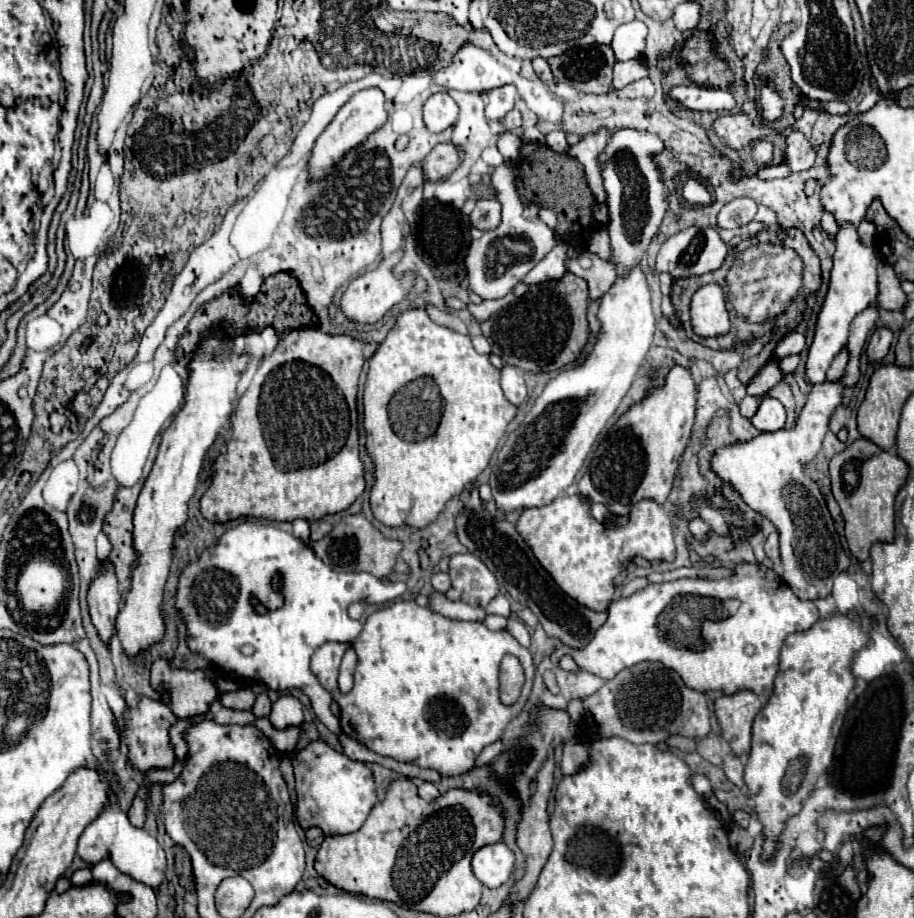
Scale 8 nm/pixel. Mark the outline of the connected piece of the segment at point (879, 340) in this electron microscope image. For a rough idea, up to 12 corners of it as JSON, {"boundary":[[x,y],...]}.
{"boundary":[[880,326],[870,336],[868,358],[882,360],[892,344],[892,330]]}

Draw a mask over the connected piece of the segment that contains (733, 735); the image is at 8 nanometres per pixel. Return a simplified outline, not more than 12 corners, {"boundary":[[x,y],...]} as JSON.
{"boundary":[[750,690],[720,696],[714,714],[734,754],[750,750],[762,704]]}

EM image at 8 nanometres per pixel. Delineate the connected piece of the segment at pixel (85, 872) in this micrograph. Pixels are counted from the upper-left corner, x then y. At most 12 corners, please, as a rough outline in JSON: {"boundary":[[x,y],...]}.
{"boundary":[[90,867],[76,870],[70,878],[72,886],[92,882]]}

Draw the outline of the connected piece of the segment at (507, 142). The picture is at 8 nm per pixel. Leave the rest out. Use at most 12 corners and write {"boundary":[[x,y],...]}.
{"boundary":[[500,134],[498,150],[506,162],[518,160],[522,140]]}

